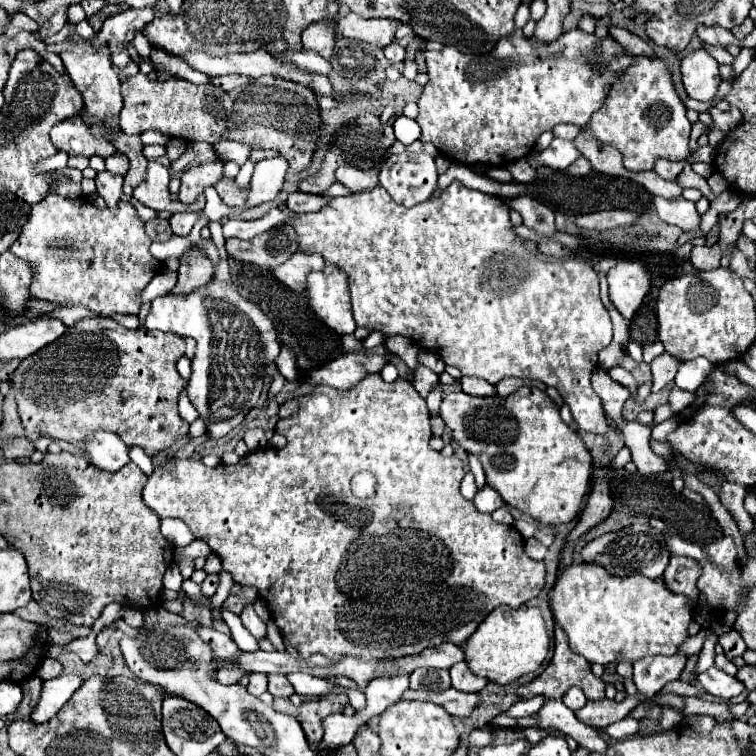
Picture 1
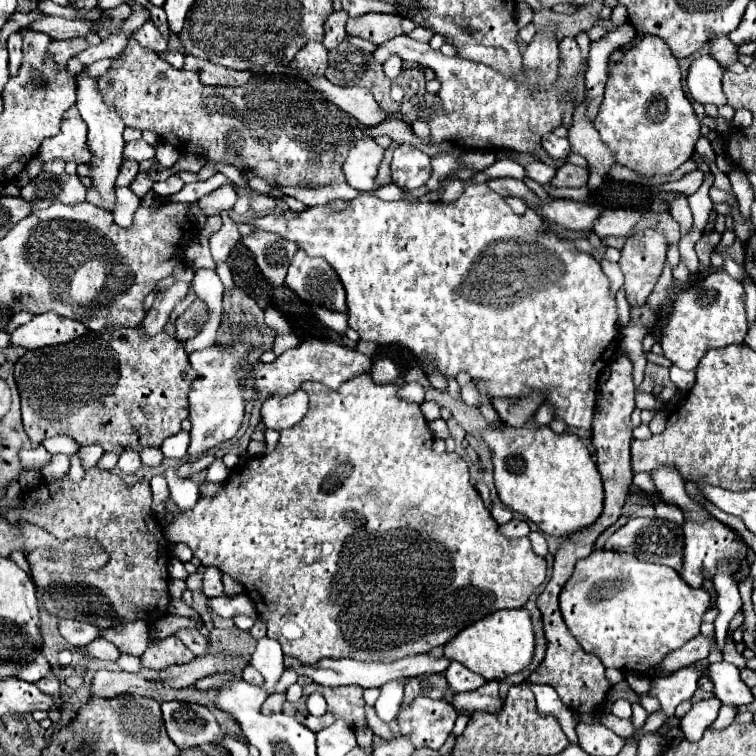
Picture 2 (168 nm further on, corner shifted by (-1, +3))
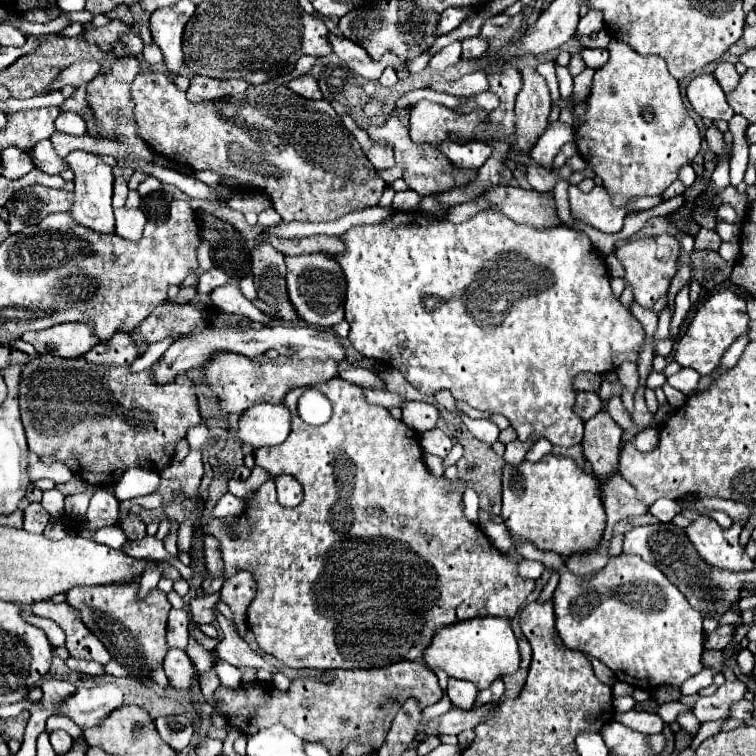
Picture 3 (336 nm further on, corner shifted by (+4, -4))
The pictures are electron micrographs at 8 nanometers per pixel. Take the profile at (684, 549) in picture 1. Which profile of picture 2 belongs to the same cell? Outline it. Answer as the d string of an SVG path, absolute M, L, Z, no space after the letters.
M720 562L718 566L720 566L720 568L716 570L716 576L714 576L716 608L718 608L718 616L716 616L716 620L714 620L714 626L716 626L718 648L722 650L724 638L726 638L726 632L728 632L728 624L730 624L730 620L736 616L736 612L740 612L742 600L740 600L738 582L734 580L734 574L728 572L726 564Z

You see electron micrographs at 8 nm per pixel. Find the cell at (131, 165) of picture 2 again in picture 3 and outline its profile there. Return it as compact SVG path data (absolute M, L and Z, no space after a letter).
M117 177L117 179L115 179L115 187L113 187L113 207L115 207L115 209L119 209L119 207L125 205L127 193L129 193L127 181L125 181L123 177Z

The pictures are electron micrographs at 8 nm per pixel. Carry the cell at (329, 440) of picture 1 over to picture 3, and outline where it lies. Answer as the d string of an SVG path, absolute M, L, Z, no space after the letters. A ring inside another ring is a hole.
M335 377L335 379L329 379L327 383L319 385L317 389L325 397L329 397L329 401L333 405L331 419L325 425L319 425L319 427L303 423L303 419L297 415L297 401L303 395L303 389L293 389L293 391L287 393L283 403L287 405L287 409L291 413L291 433L289 433L289 439L285 439L285 443L281 443L277 447L263 447L263 449L255 451L255 463L259 467L263 467L271 475L271 479L259 487L259 491L255 493L257 499L253 503L253 507L247 509L239 517L239 523L233 527L233 531L239 533L239 537L231 539L231 535L227 535L227 531L221 527L221 521L211 521L207 527L201 529L199 535L195 535L193 557L201 559L201 555L203 555L203 533L211 533L217 539L221 539L221 553L223 553L223 563L225 563L225 575L231 575L235 571L249 571L253 575L253 579L257 583L257 595L255 595L255 599L249 605L247 625L255 633L255 639L257 639L259 647L265 653L277 657L283 665L295 667L295 669L301 669L301 667L319 669L319 671L335 669L335 667L369 669L369 667L385 665L385 663L391 663L391 661L397 661L397 659L411 659L411 661L421 659L423 649L431 643L437 625L449 625L449 623L455 623L455 621L461 621L461 619L473 619L473 617L485 617L485 615L513 619L517 615L519 607L523 605L523 601L527 599L527 595L533 591L535 581L521 579L517 575L517 563L513 563L505 555L501 555L491 545L491 541L485 537L485 533L475 523L471 523L465 517L463 501L461 501L463 491L465 491L465 483L461 479L455 479L455 481L437 479L427 469L427 465L423 461L419 435L411 427L407 427L403 421L393 419L391 413L385 407L367 403L365 397L363 397L363 389L361 387L357 387L353 383L347 383L341 377ZM279 475L291 475L303 485L305 497L301 501L301 505L297 505L295 509L287 509L287 507L279 505L279 501L275 497L275 477L279 477Z

